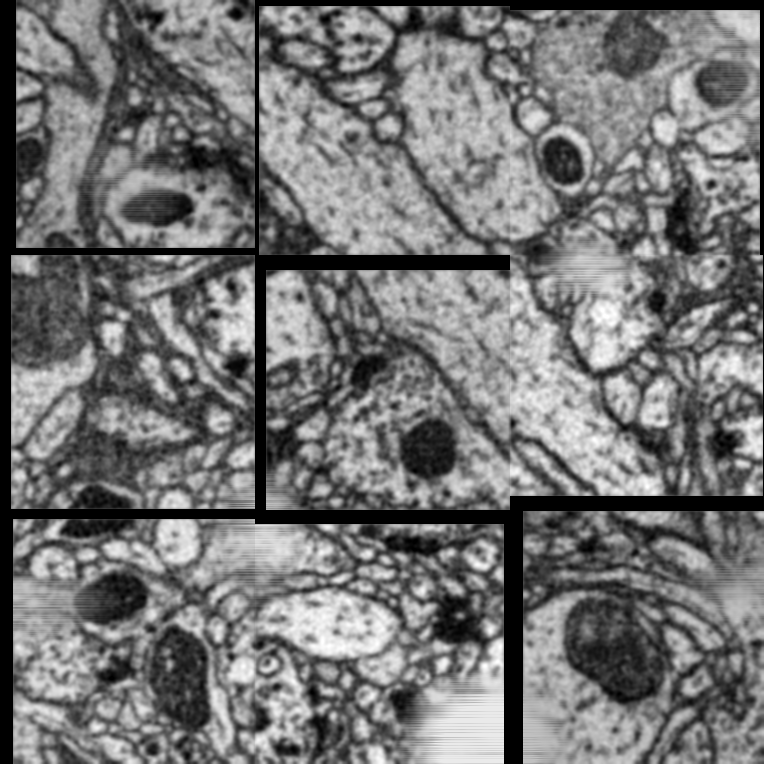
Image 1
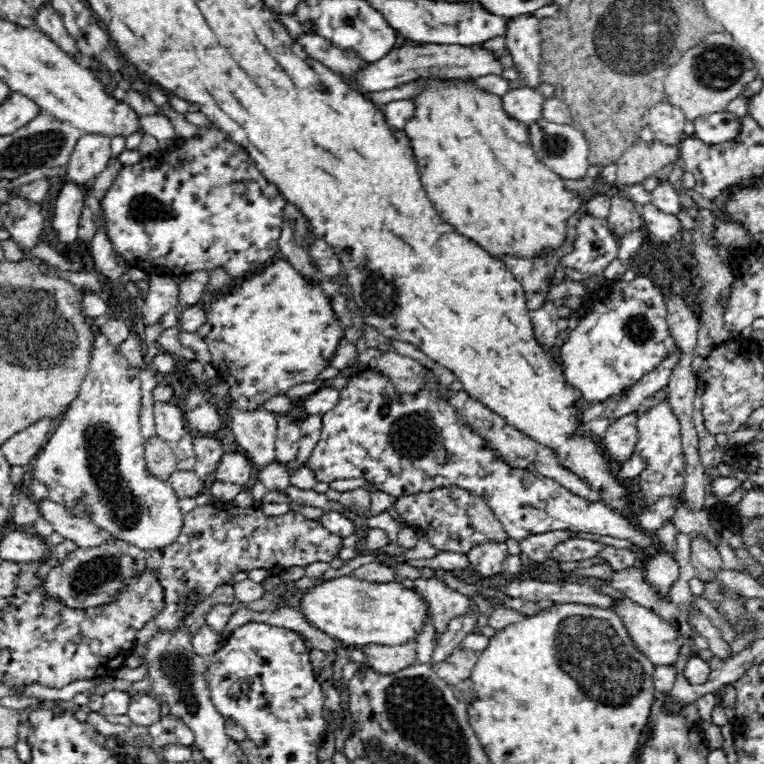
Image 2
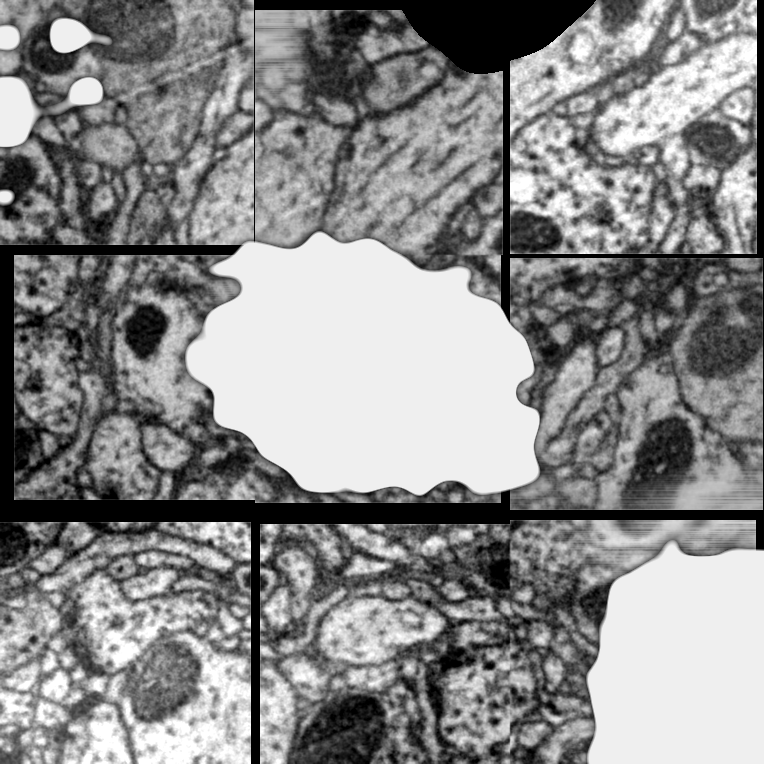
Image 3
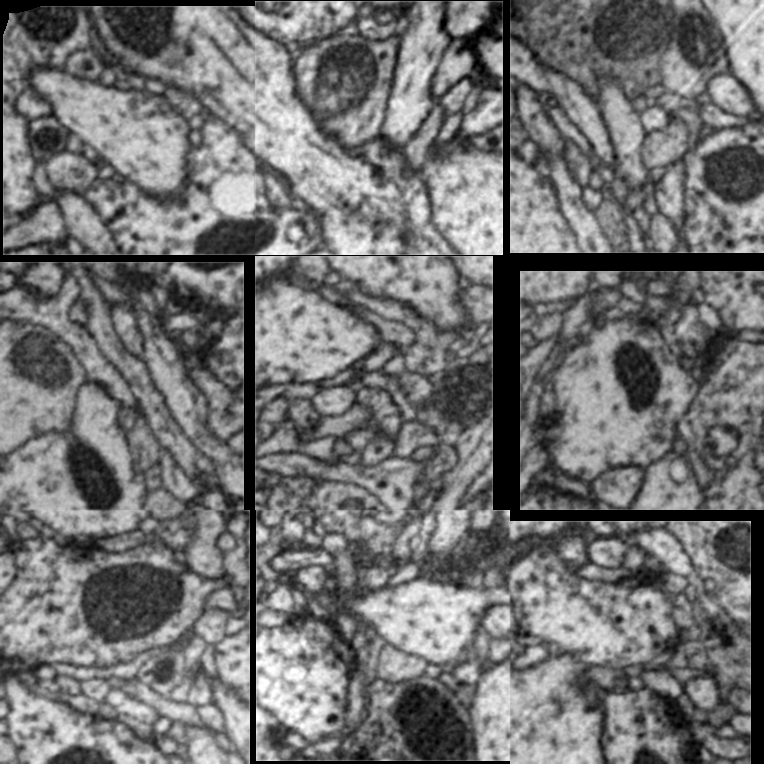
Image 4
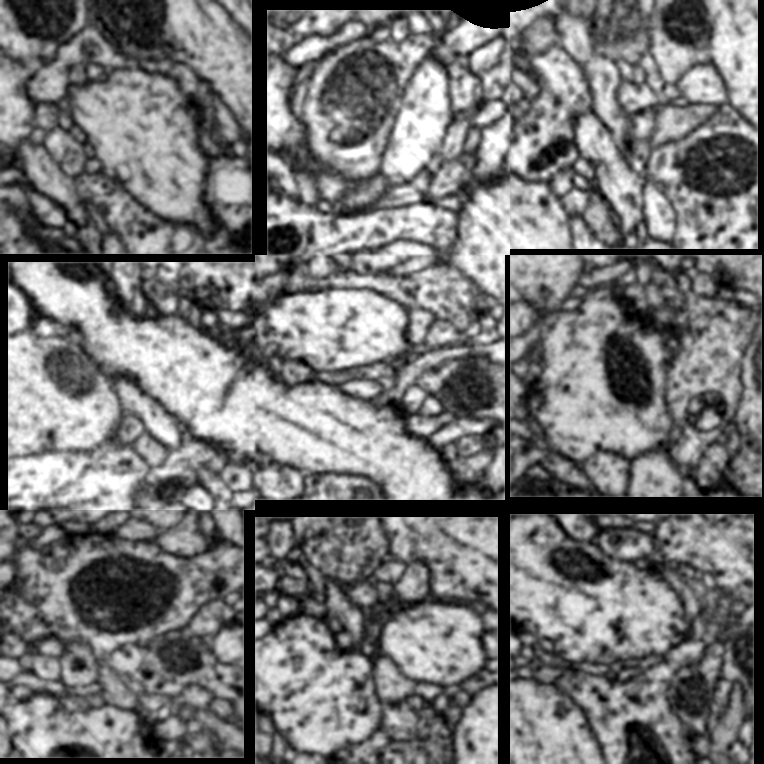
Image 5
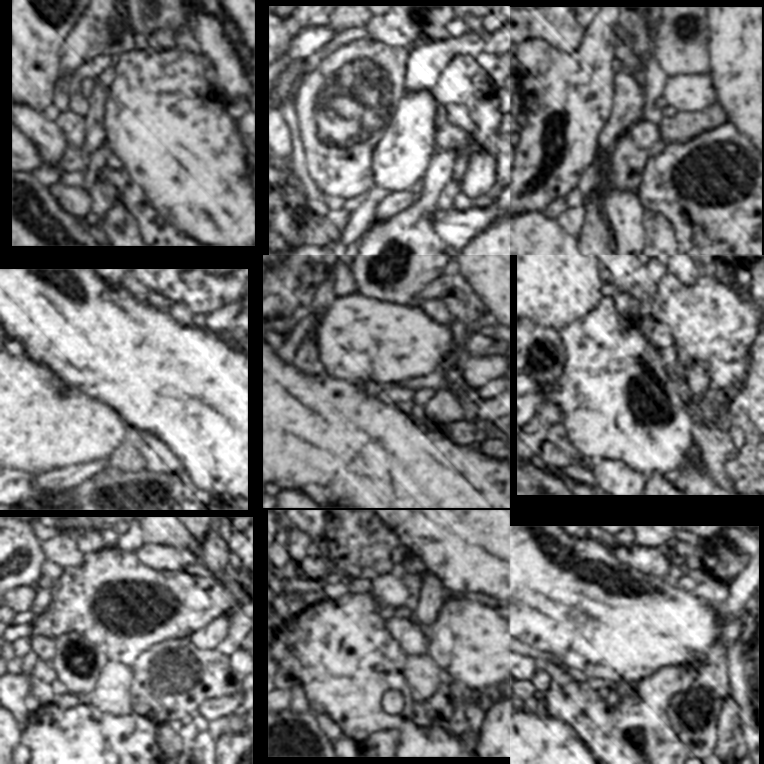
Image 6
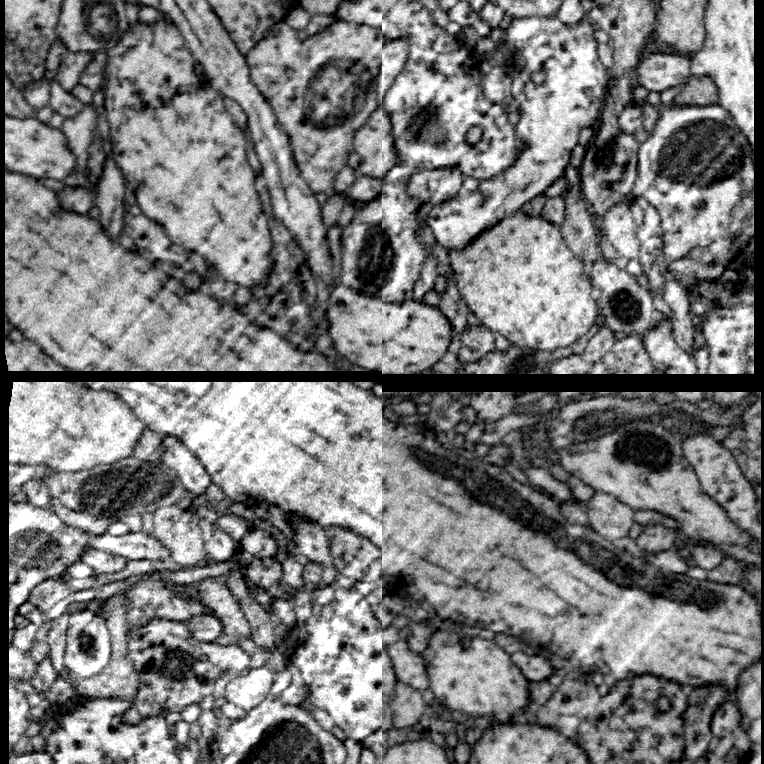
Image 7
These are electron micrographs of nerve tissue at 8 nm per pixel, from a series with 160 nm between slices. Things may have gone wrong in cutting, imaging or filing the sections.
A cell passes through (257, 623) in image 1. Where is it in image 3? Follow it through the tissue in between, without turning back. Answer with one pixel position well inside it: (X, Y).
(369, 631)

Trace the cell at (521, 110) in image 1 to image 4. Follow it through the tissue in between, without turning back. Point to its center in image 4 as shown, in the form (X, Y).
(493, 109)

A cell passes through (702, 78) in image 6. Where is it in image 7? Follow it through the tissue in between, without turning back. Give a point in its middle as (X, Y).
(659, 73)

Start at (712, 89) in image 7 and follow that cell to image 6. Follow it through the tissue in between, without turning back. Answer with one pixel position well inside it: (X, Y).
(678, 130)

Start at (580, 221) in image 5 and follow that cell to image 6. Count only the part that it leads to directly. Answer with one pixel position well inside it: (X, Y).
(632, 276)

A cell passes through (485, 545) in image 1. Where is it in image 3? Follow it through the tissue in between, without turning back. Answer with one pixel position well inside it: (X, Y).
(276, 611)

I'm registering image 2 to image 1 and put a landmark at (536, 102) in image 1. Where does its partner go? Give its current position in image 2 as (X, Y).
(540, 93)

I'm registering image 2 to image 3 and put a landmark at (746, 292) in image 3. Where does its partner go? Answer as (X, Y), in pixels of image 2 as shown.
(16, 289)

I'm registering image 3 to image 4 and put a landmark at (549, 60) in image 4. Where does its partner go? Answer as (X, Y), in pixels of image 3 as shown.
(213, 53)

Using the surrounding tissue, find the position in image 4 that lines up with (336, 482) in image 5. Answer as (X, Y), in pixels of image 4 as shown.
(324, 493)

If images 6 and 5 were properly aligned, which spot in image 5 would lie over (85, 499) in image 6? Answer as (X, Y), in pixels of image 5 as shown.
(99, 493)

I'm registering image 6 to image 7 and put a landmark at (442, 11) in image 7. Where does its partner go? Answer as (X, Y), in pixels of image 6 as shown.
(467, 25)

